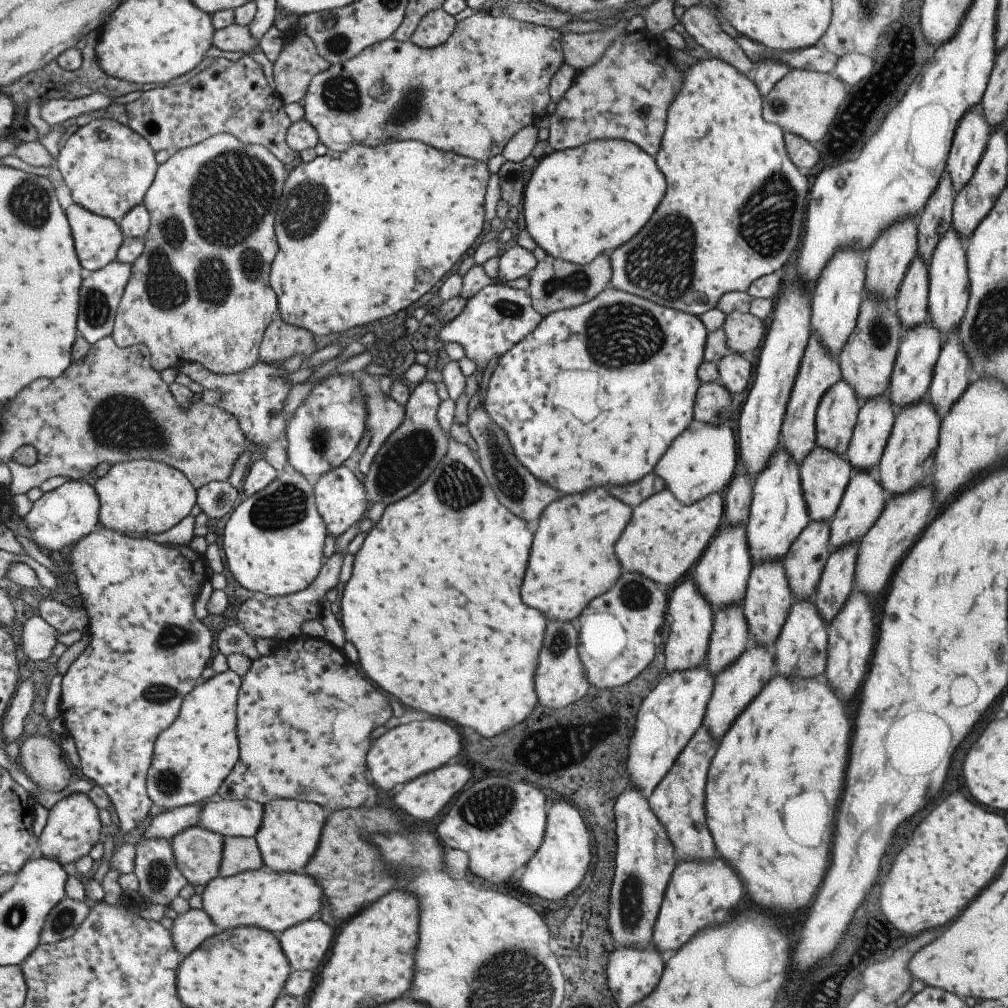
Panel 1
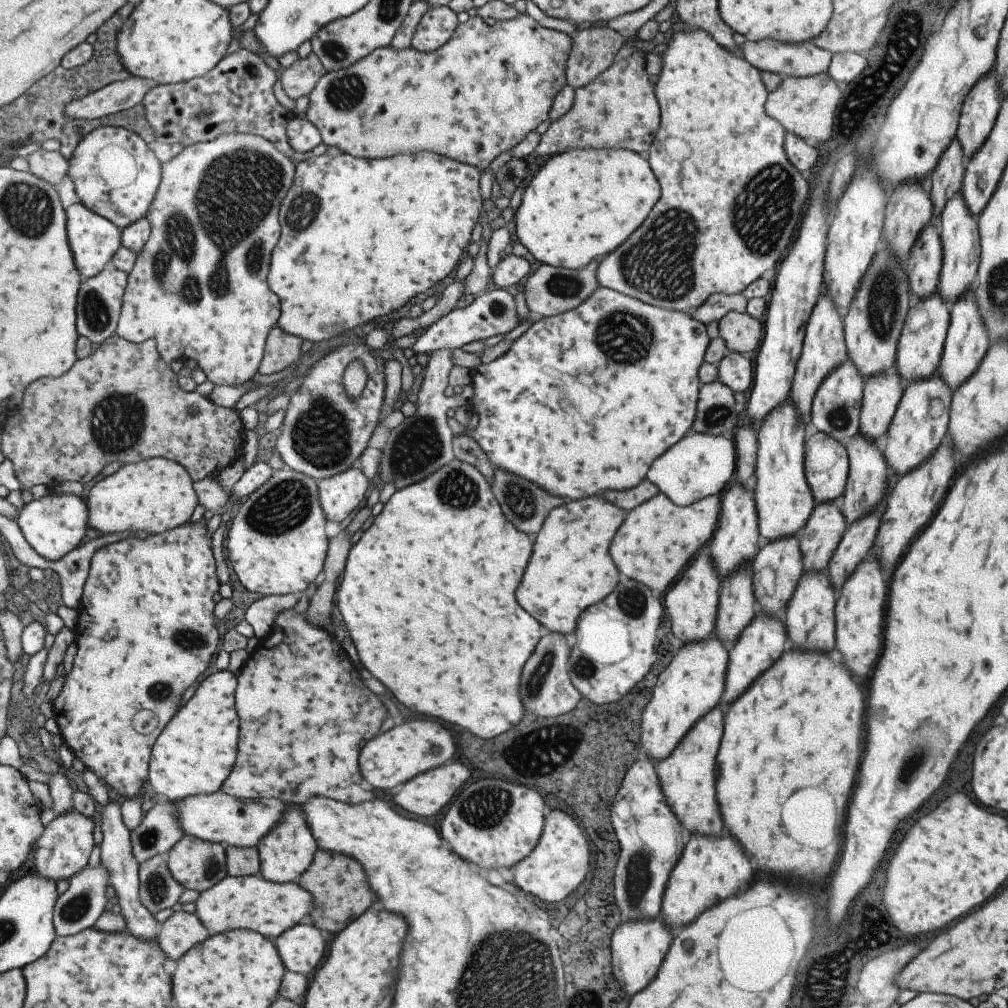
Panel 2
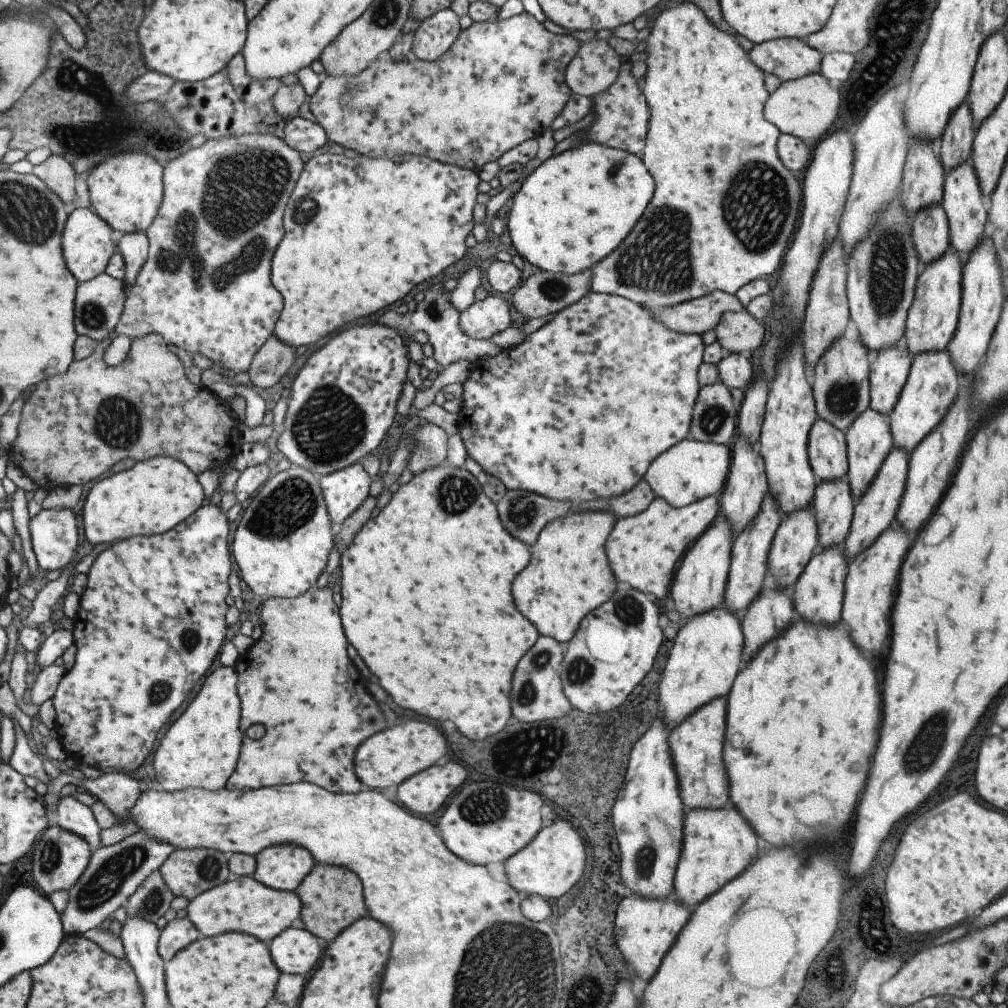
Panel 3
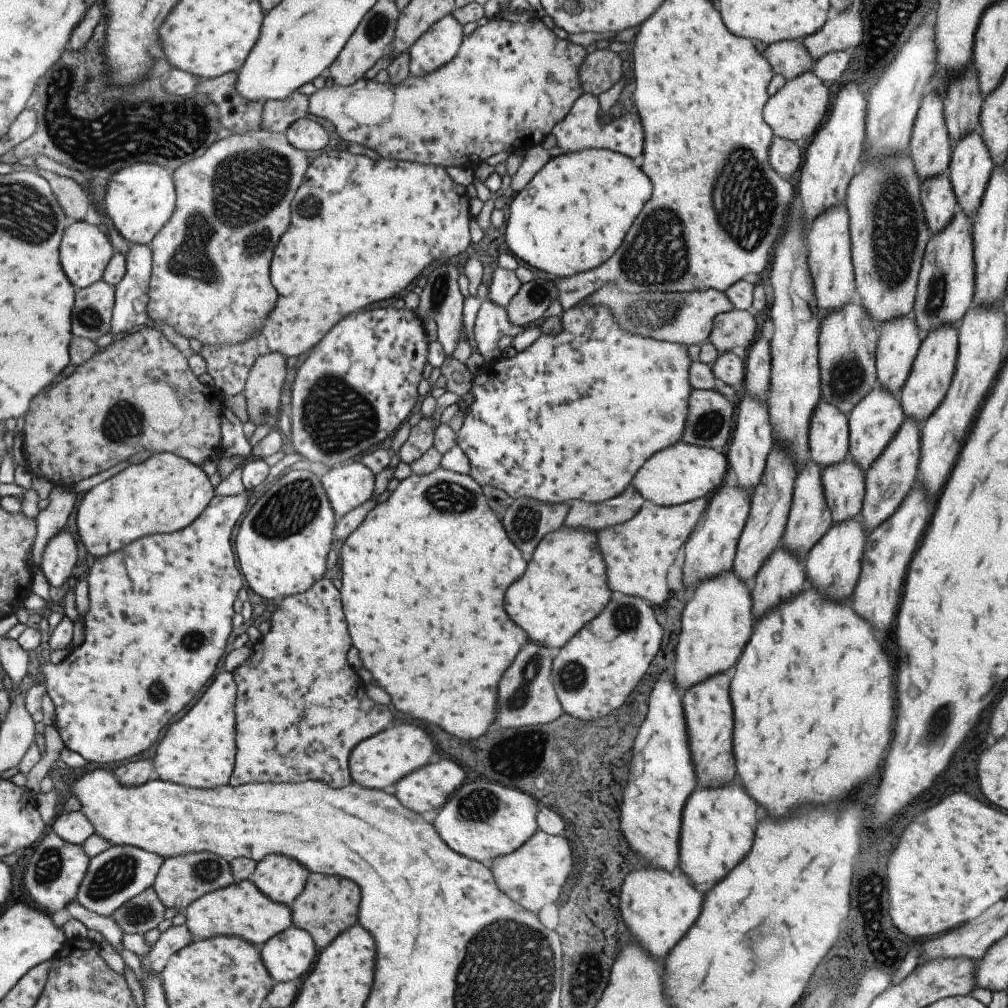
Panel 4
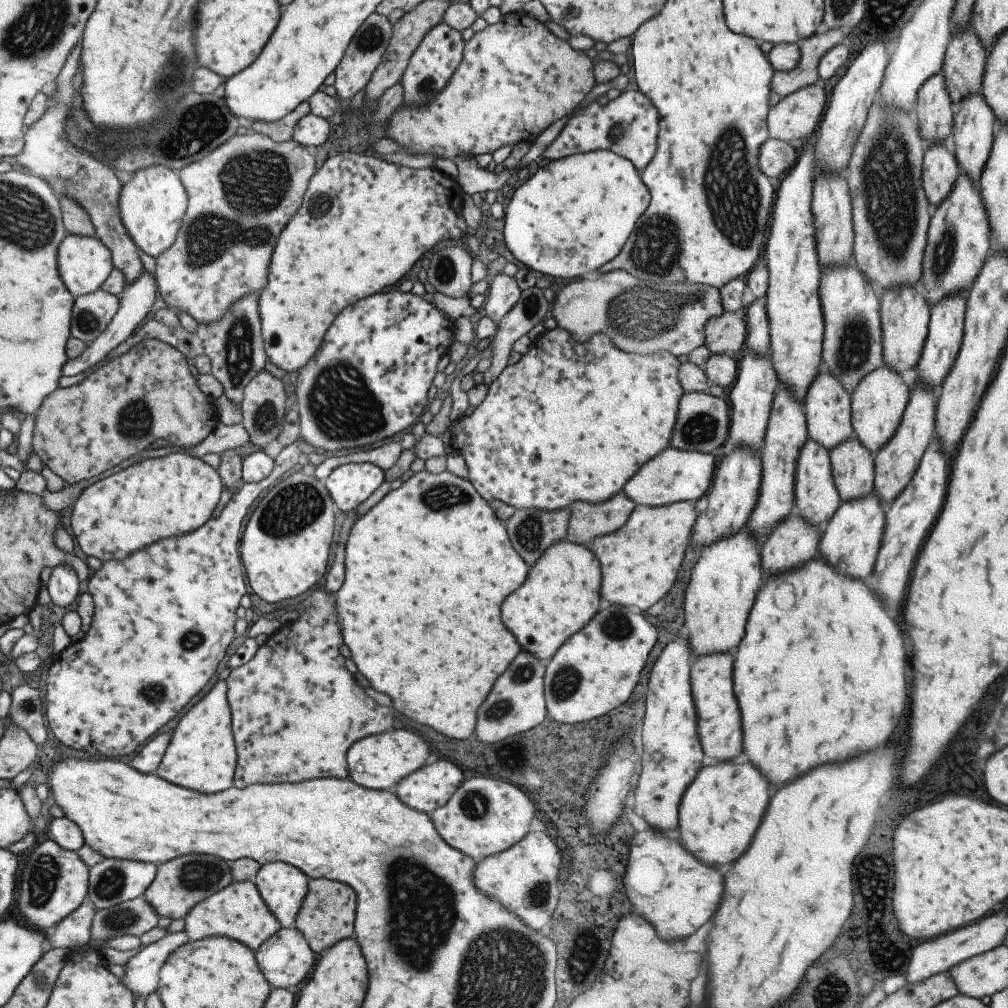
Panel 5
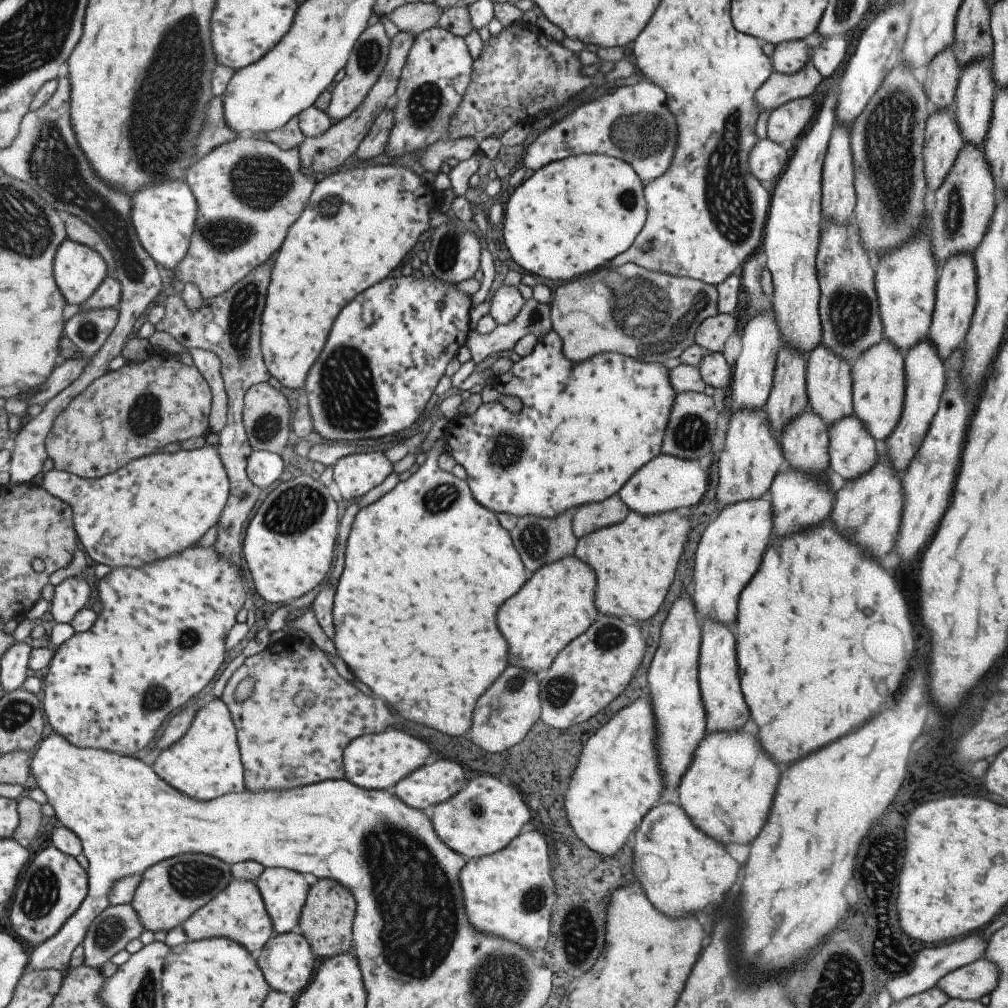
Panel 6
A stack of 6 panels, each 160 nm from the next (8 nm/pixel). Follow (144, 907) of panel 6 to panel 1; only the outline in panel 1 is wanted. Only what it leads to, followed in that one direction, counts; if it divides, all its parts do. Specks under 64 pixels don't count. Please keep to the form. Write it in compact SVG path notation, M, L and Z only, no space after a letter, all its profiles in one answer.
M193 825L170 838L172 855L179 872L193 886L204 887L218 876L223 836Z

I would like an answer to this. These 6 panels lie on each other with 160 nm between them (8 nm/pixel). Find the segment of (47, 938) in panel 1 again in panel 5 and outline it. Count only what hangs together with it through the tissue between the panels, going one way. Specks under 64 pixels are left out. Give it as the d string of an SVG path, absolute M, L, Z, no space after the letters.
M105 857L88 867L86 900L96 909L106 909L116 904L142 896L147 885L153 880L156 865L153 863Z

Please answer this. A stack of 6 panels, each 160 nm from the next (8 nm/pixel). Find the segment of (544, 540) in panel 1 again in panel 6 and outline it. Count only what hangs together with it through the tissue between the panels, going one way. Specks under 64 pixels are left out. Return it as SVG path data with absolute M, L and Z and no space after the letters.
M574 554L540 566L529 574L523 586L513 596L502 602L497 609L496 625L508 646L508 664L523 667L537 674L545 670L557 653L576 636L583 634L599 614L594 605L596 576L586 562Z

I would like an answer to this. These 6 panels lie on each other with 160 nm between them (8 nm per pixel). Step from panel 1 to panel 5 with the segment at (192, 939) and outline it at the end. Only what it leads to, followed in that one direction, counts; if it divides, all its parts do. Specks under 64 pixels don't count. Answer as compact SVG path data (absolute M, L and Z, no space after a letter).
M184 930L179 932L167 933L158 941L144 946L129 960L124 966L124 976L121 978L123 984L132 992L132 995L140 996L144 1001L148 994L155 992L156 986L159 982L158 972L165 959L182 944L188 941Z

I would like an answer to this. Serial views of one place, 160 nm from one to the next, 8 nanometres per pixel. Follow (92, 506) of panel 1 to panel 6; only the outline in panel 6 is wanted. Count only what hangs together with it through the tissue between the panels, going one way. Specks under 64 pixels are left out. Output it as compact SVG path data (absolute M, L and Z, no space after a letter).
M84 576L63 579L53 587L49 602L52 619L65 625L81 610L89 600L91 590Z

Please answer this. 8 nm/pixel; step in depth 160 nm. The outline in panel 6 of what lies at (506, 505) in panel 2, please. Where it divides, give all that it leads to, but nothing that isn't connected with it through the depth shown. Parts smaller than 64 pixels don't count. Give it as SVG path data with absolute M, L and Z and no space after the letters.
M567 509L553 518L525 515L519 517L515 526L511 527L511 530L508 532L510 539L529 574L536 571L540 566L546 565L549 562L555 562L555 560L559 560L561 557L574 554L577 539L573 536L571 530L573 513L572 509Z

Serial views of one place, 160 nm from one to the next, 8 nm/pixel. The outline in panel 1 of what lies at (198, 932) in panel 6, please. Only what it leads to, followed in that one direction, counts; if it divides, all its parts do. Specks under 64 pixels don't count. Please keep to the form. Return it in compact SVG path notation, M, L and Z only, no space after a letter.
M267 868L212 878L201 892L202 909L219 931L257 927L278 934L317 914L323 901L320 884L304 872L275 872Z

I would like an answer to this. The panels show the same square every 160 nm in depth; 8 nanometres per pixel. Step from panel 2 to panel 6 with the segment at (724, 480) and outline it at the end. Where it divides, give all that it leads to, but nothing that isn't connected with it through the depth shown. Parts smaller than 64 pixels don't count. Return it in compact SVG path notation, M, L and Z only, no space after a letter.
M660 452L655 458L640 466L617 493L630 511L649 516L699 503L706 486L707 474L699 467L697 459L683 460Z

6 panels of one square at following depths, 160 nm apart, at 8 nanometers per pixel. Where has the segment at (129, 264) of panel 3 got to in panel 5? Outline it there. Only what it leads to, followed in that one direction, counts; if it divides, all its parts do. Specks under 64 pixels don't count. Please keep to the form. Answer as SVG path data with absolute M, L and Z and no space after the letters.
M141 271L139 276L128 285L124 285L122 291L118 298L118 307L115 314L111 317L111 320L104 326L104 329L99 333L99 336L92 340L84 348L84 351L76 359L67 359L63 363L63 368L61 369L61 375L63 376L75 376L83 372L85 368L89 366L95 366L99 360L101 360L110 350L113 350L120 342L123 342L133 333L136 328L141 324L141 320L147 316L147 312L151 310L153 302L155 302L155 281L154 276L147 271Z

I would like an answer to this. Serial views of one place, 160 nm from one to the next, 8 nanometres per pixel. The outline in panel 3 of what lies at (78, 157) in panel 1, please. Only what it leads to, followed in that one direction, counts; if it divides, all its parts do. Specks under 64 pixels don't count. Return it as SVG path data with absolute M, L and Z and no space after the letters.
M119 152L93 166L87 174L90 209L113 231L143 232L151 225L163 198L162 166L149 154Z

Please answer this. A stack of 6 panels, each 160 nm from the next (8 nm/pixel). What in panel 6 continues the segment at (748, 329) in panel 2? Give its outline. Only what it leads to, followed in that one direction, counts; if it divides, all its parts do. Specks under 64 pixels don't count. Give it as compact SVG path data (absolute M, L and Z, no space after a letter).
M725 313L703 319L694 334L694 343L705 352L721 353L725 340L732 334L739 334L735 328L735 318Z

